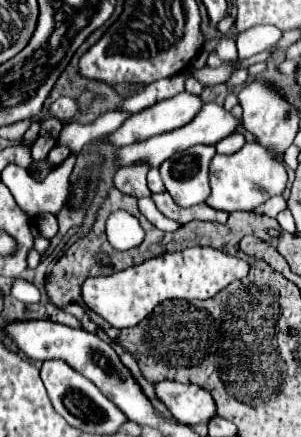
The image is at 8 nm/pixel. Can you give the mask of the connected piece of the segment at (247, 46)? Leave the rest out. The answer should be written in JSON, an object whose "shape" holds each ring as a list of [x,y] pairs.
{"shape":[[[258,25],[258,27],[252,27],[244,33],[240,33],[236,37],[238,59],[246,59],[246,57],[252,57],[260,51],[270,49],[280,37],[282,37],[282,31],[272,25]]]}

